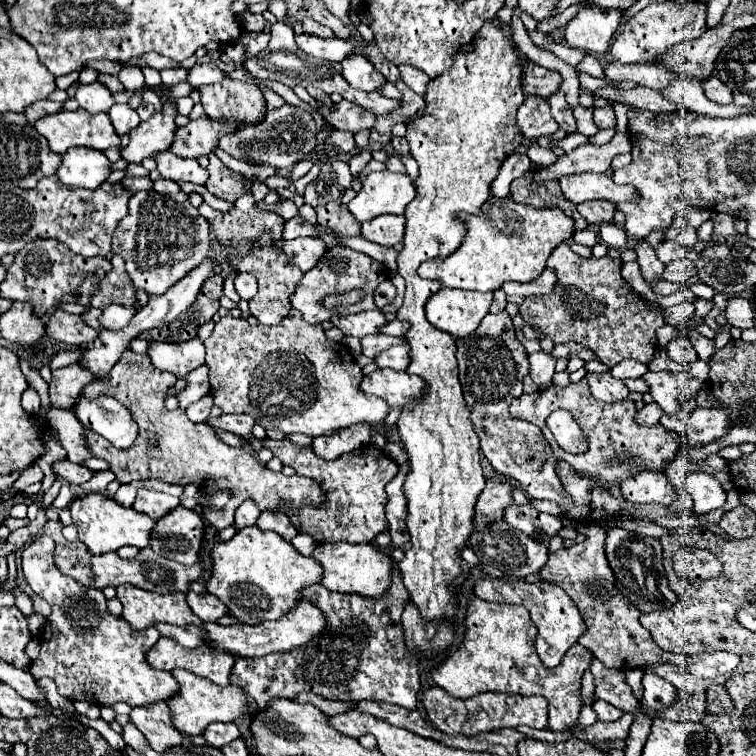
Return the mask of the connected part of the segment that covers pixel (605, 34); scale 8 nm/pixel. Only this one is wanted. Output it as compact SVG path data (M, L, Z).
M595 7L583 9L565 27L565 41L569 47L591 55L609 51L611 41L621 25L621 11L601 11Z

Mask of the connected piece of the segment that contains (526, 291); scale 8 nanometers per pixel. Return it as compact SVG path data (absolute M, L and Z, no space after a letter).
M545 269L535 281L529 281L529 283L513 283L513 281L509 281L509 283L501 285L501 289L503 289L505 295L521 295L521 297L543 295L543 293L549 293L553 289L555 281L557 281L555 273Z

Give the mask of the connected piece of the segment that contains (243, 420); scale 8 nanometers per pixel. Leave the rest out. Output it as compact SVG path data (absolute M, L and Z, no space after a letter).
M221 415L221 417L217 417L217 419L207 419L207 423L211 425L211 427L221 427L221 429L225 429L225 431L231 431L231 433L235 433L237 437L241 437L245 443L249 443L251 439L253 439L253 425L255 425L255 421L253 421L253 417L249 417L249 415Z

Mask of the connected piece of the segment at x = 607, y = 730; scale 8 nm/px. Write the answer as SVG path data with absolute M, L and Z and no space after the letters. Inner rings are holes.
M471 597L467 601L465 613L465 635L455 651L451 651L441 665L431 669L433 681L443 687L447 693L459 699L473 697L483 691L509 691L521 695L543 695L549 699L553 709L553 723L547 723L545 729L565 733L569 731L575 739L585 743L627 739L633 715L624 713L621 719L612 722L597 721L585 729L575 727L581 715L583 699L581 699L581 679L585 669L591 665L593 653L579 643L574 644L565 654L557 669L549 669L535 653L535 637L537 627L529 619L525 607L505 605L505 603L489 603L479 597Z

